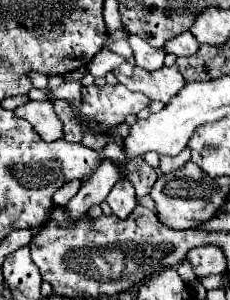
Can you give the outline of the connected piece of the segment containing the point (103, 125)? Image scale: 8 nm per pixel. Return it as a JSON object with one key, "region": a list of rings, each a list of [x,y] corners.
{"region":[[[92,84],[92,86],[82,88],[82,106],[76,112],[72,112],[72,106],[68,100],[54,100],[54,110],[64,126],[64,140],[66,142],[82,142],[82,136],[86,132],[92,132],[94,126],[98,126],[102,132],[108,132],[108,130],[116,128],[120,122],[124,122],[130,114],[138,114],[148,104],[150,104],[150,100],[144,94],[130,92],[122,84],[114,84],[114,86]]]}

